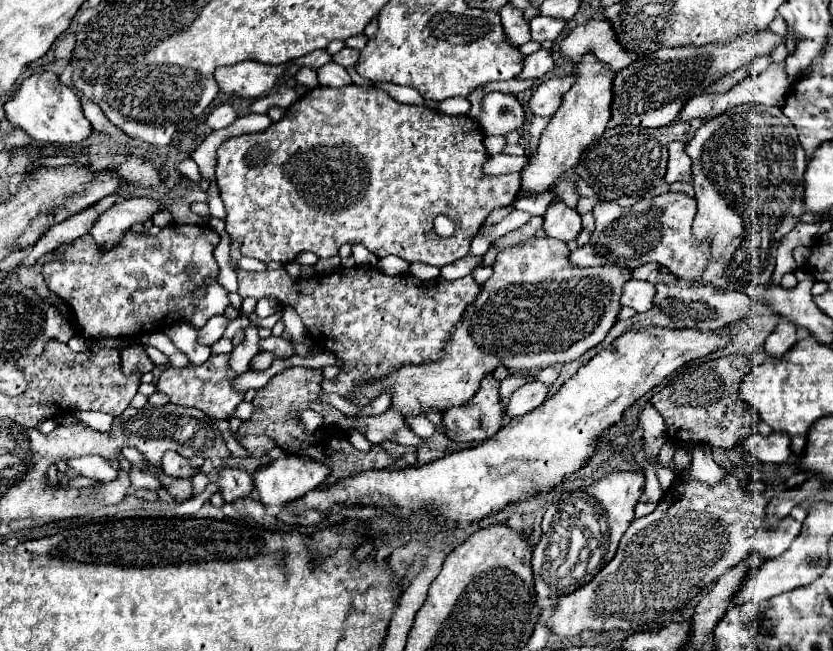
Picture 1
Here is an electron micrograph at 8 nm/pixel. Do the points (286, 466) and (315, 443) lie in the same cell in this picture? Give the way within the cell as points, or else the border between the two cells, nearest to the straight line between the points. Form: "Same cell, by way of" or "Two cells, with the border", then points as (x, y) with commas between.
Two cells, with the border (298, 456), (303, 456), (309, 458), (310, 460), (315, 460), (324, 463), (326, 464), (326, 466), (330, 467), (330, 475), (323, 481), (323, 485)

